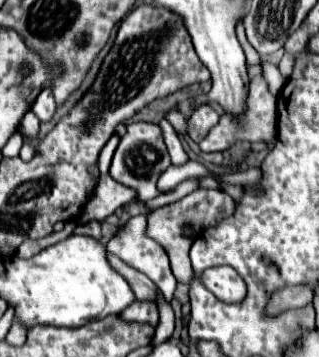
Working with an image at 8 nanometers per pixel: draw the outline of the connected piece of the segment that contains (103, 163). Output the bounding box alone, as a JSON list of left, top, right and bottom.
[97,134,119,174]

